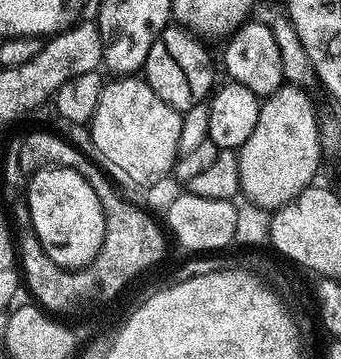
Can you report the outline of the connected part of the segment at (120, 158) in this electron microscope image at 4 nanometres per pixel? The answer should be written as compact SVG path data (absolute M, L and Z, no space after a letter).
M117 76L109 81L102 85L99 104L93 113L93 146L135 185L149 186L177 165L182 111L159 100L144 77Z

